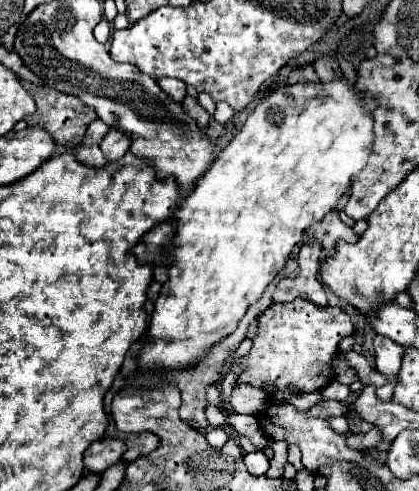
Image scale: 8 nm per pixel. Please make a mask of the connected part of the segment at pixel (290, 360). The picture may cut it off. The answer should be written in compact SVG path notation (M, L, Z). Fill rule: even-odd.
M297 298L287 304L271 304L259 316L259 334L251 352L233 360L241 368L237 384L251 384L267 390L269 386L285 394L311 394L335 380L333 358L339 352L339 342L353 334L351 318L339 306L321 308L311 300Z

